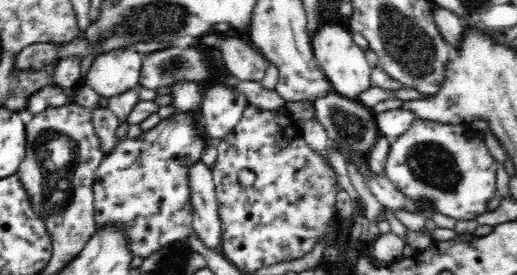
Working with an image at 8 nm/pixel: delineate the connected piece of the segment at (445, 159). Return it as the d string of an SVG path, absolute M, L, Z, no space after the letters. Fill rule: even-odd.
M418 119L412 125L410 131L406 131L404 135L400 135L400 137L393 139L390 146L391 148L385 161L386 167L384 167L386 177L392 181L398 190L404 192L410 199L413 199L414 201L427 201L429 207L431 207L434 212L448 215L448 217L454 217L454 219L457 220L477 219L479 215L488 212L488 203L490 203L490 199L498 194L496 191L496 169L498 169L498 161L492 156L492 153L488 148L486 148L483 135L468 130L466 126L440 124L430 120Z

